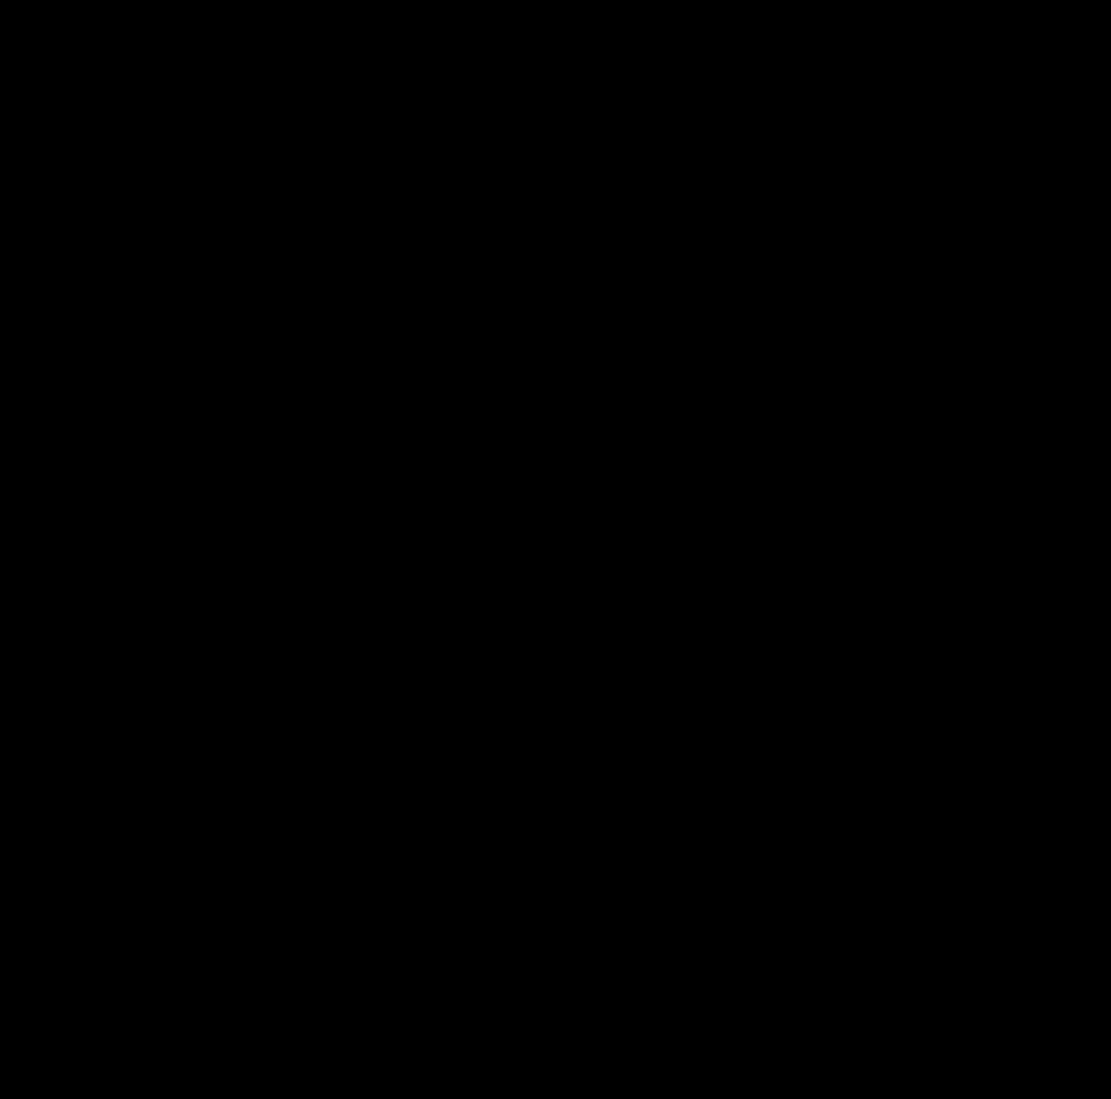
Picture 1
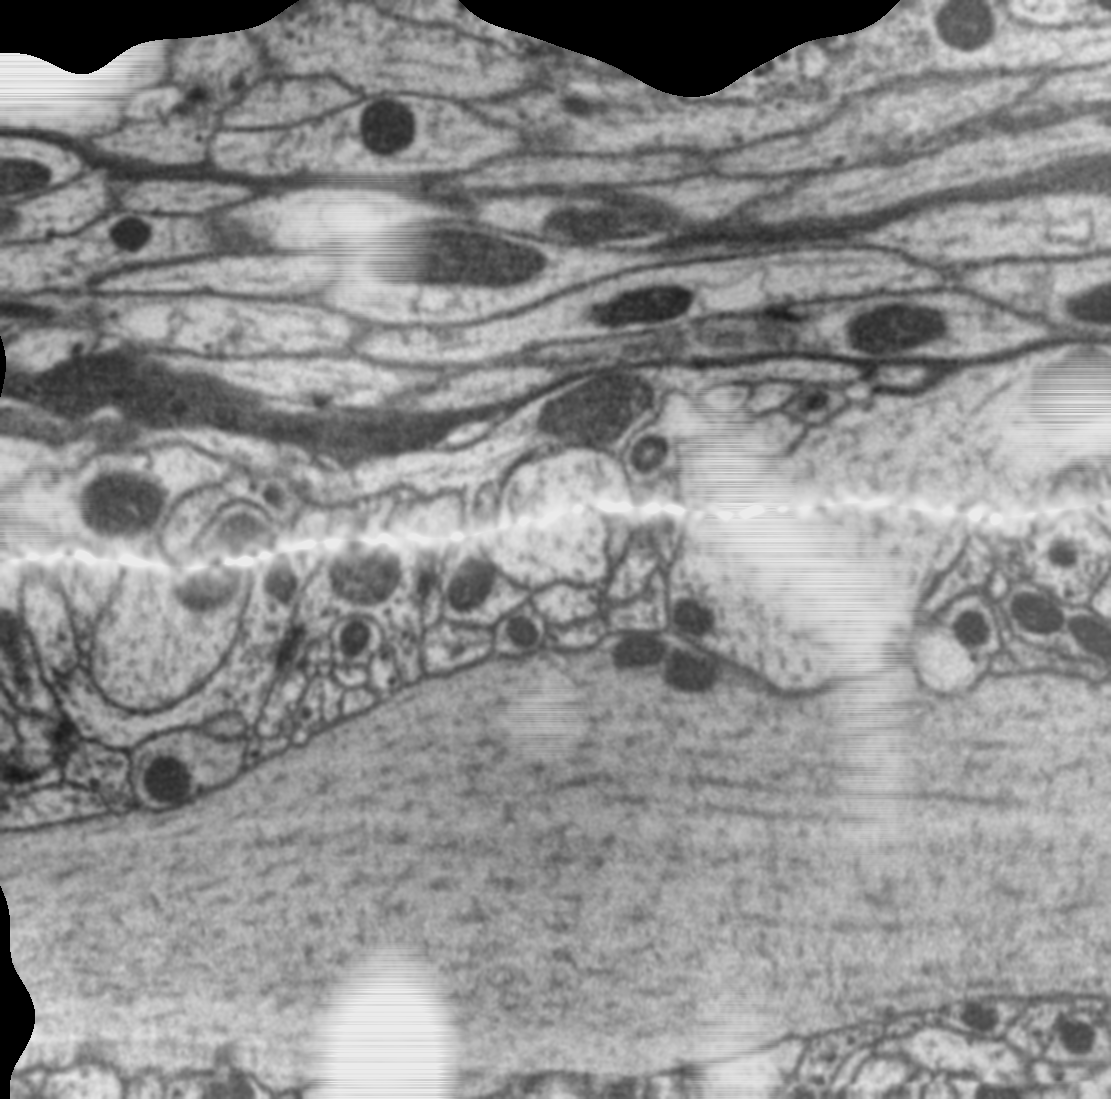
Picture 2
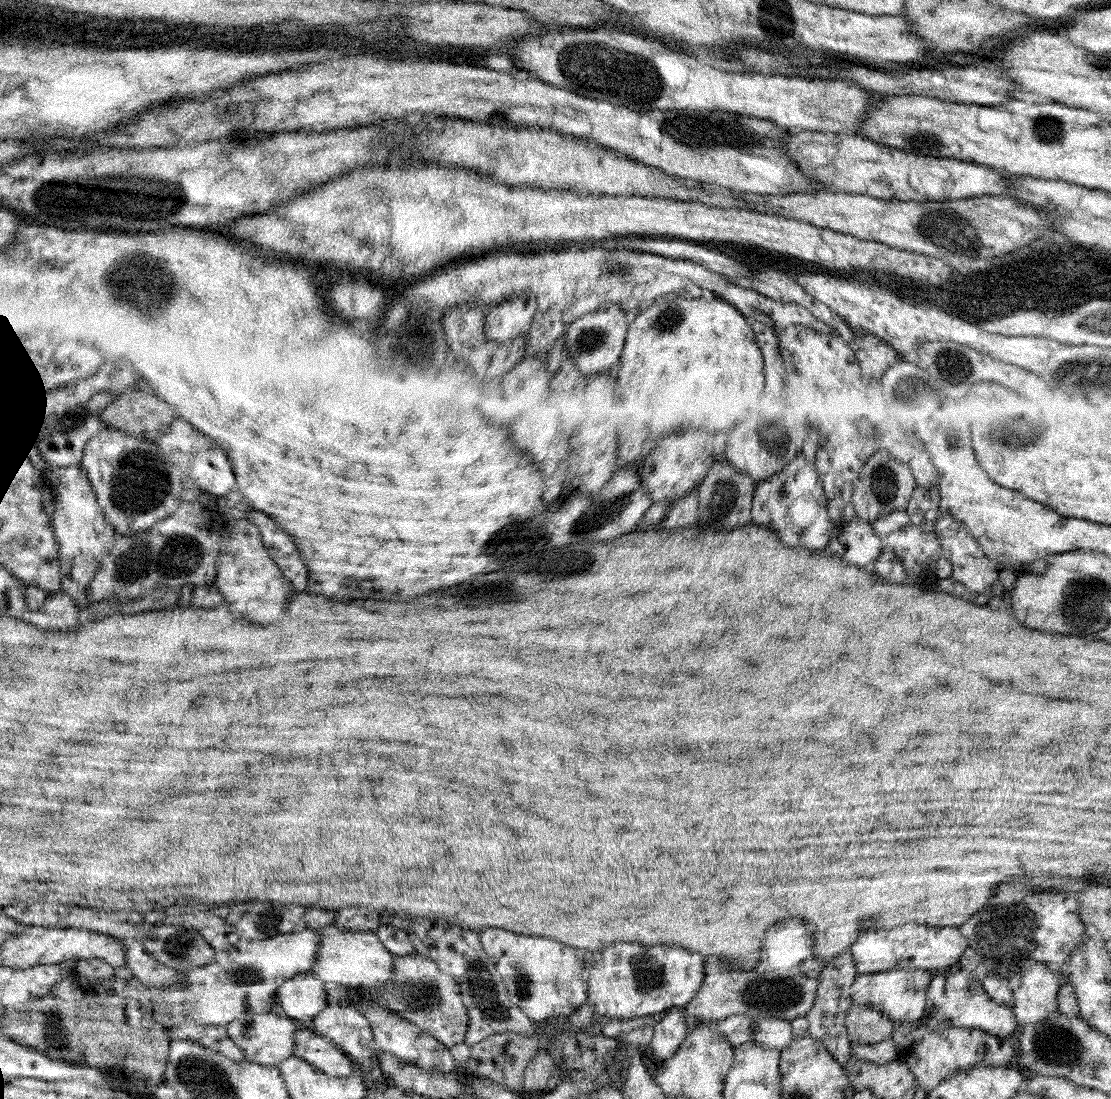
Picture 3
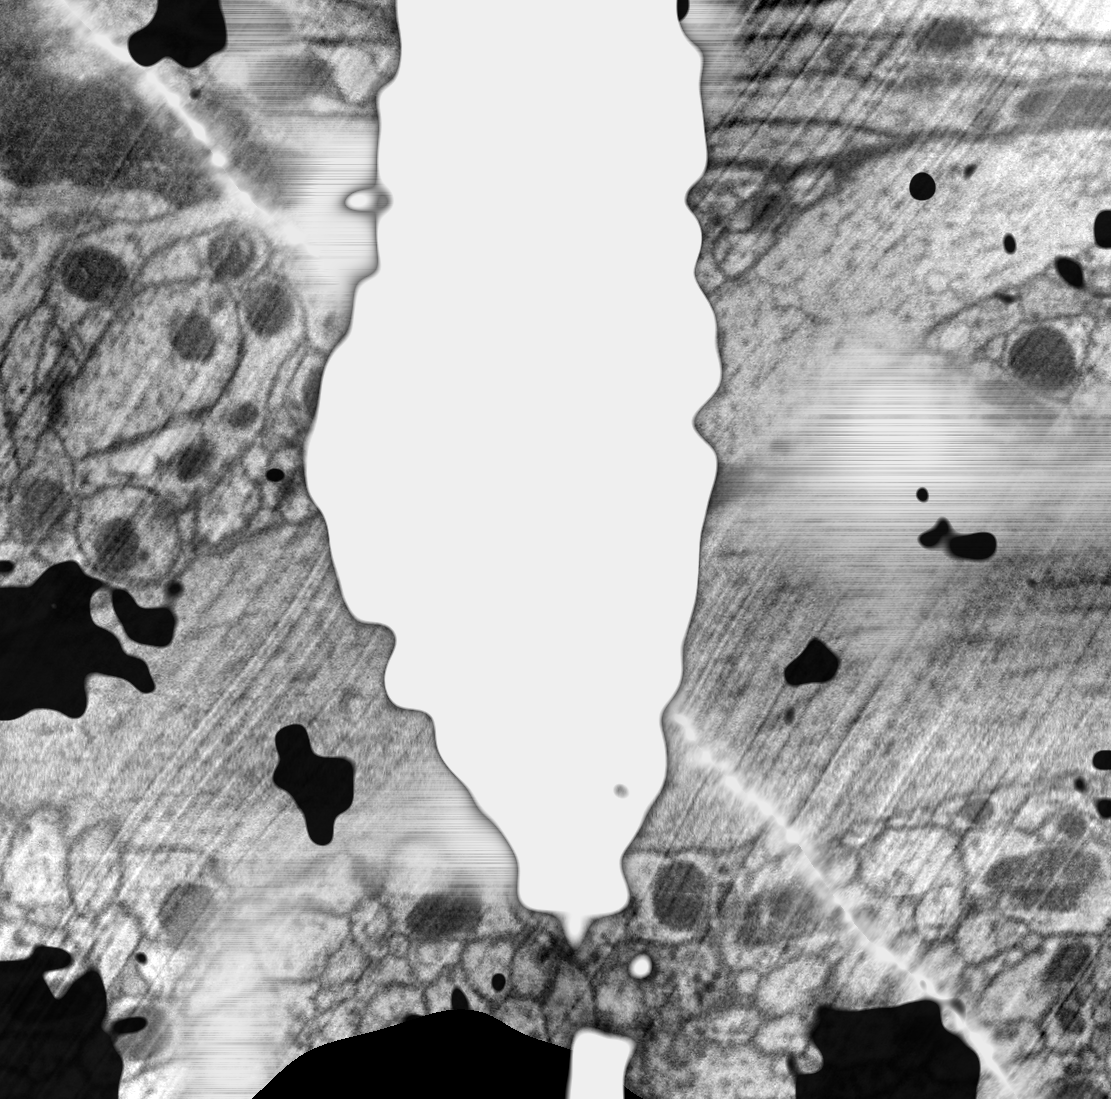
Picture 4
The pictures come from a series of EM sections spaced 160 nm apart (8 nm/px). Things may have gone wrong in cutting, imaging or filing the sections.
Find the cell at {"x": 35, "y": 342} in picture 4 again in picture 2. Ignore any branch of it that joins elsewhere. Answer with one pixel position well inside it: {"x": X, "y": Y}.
{"x": 44, "y": 616}

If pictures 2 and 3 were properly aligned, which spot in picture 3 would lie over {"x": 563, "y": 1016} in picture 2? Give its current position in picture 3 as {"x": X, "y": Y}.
{"x": 682, "y": 907}

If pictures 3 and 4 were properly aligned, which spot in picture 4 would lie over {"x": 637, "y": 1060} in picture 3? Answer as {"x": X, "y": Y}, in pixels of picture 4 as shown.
{"x": 571, "y": 980}

